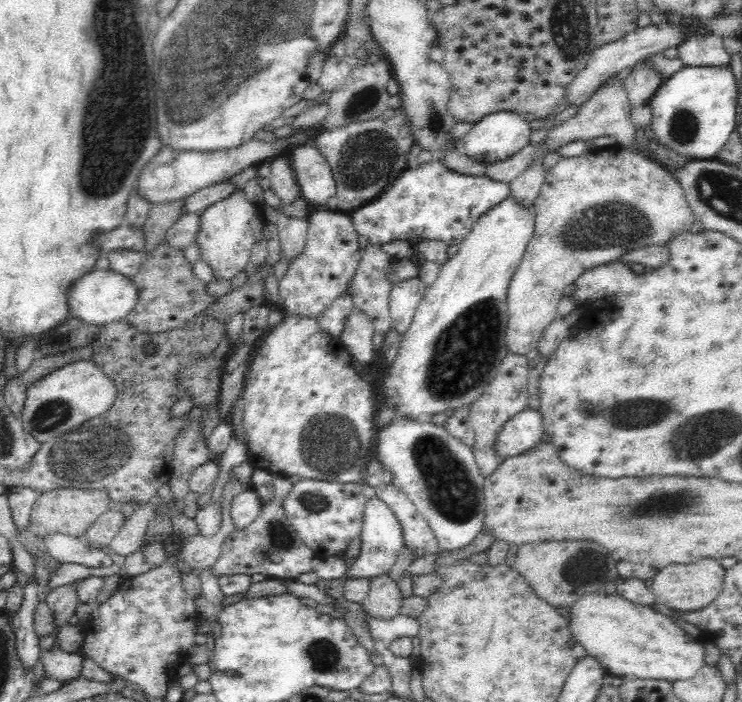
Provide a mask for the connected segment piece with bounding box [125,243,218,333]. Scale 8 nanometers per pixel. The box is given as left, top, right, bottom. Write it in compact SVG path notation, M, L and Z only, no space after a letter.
M160 244L152 254L147 255L138 274L131 278L138 300L125 321L140 332L168 331L182 327L200 311L206 310L206 306L214 304L218 299L206 294L206 284L192 277L191 267L184 261L182 250Z

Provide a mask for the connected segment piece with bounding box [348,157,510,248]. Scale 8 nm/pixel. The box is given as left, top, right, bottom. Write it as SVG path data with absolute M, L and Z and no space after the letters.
M435 157L426 164L409 165L376 199L348 213L348 216L358 235L366 237L372 244L406 240L415 248L415 244L420 240L438 240L452 246L461 243L480 215L496 206L498 202L502 202L508 194L510 194L508 183L486 176L469 176L456 172Z

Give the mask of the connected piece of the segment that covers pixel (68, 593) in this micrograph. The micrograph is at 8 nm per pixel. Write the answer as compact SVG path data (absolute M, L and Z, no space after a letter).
M78 581L70 582L62 586L47 590L43 594L43 599L50 605L57 628L67 622L68 618L76 612L78 603L78 591L76 591Z

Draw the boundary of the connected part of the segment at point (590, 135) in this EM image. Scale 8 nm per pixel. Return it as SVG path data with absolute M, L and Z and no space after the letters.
M622 80L614 81L612 84L602 87L595 95L590 96L590 98L582 104L581 111L575 117L560 126L554 127L544 141L546 141L546 145L548 145L550 152L553 152L556 151L561 145L572 140L590 140L600 138L600 136L612 136L612 138L616 138L616 144L620 147L627 148L630 152L635 152L638 155L642 155L642 157L646 157L646 159L652 162L659 162L658 160L655 160L650 153L646 153L646 151L640 147L640 138L642 136L640 135L640 130L638 130L638 127L636 127L636 125L632 122L631 108L629 107L626 93L623 91Z

